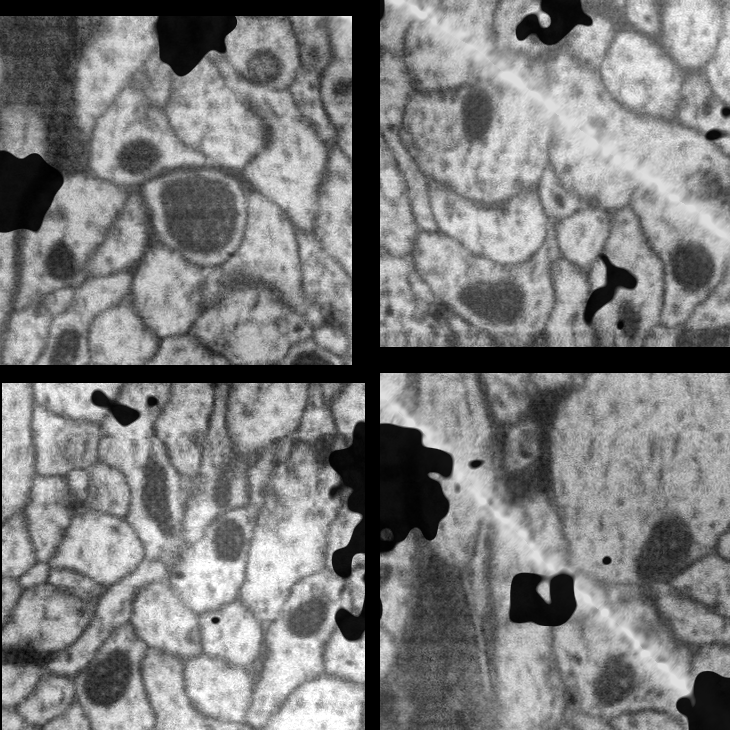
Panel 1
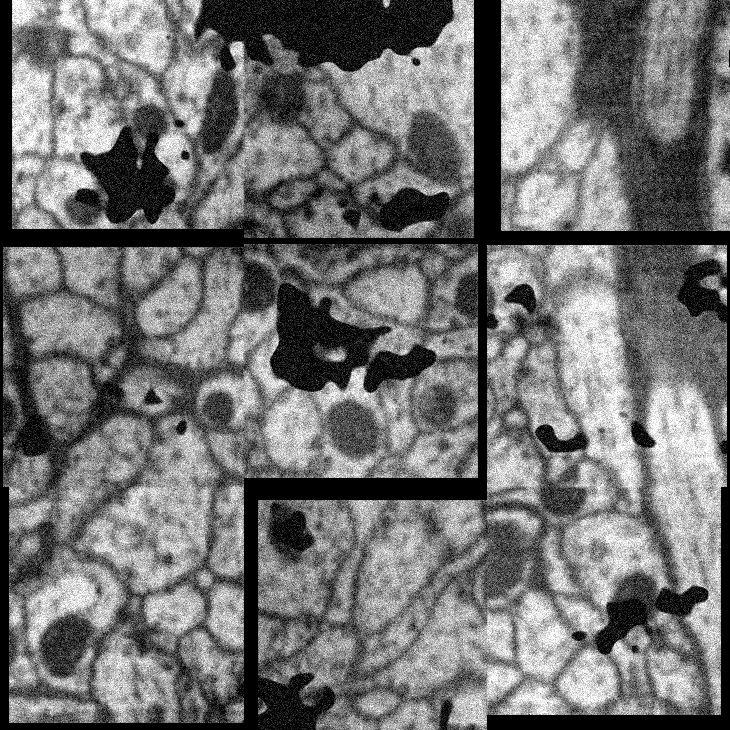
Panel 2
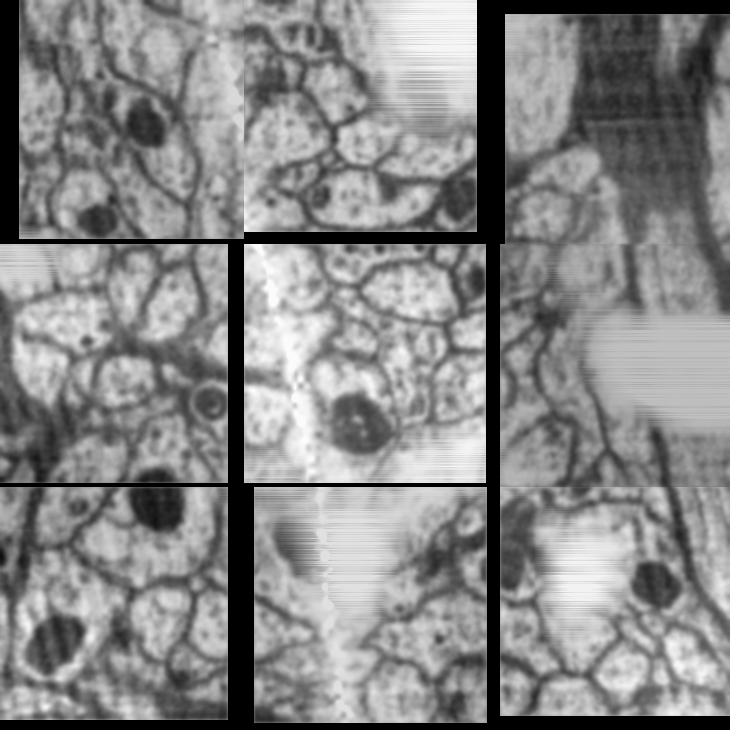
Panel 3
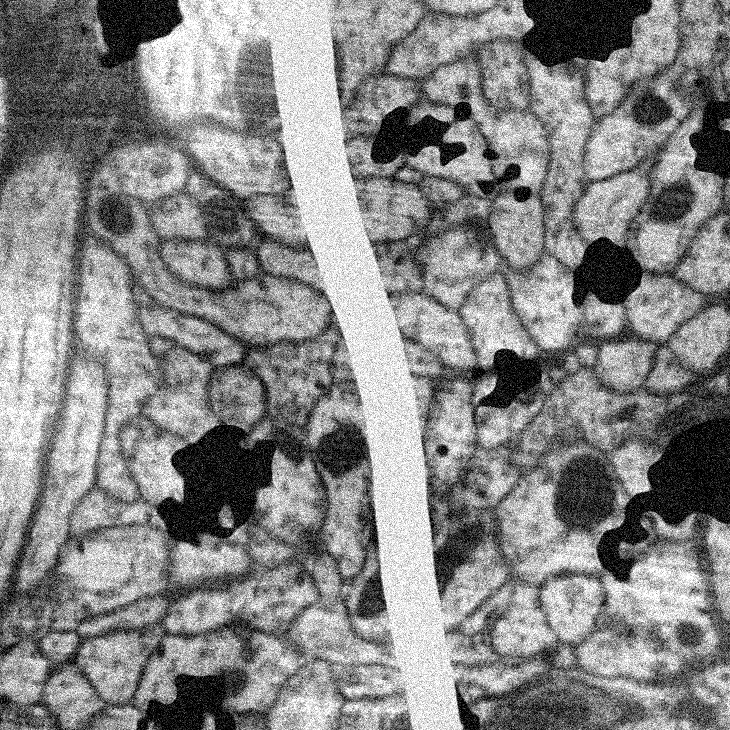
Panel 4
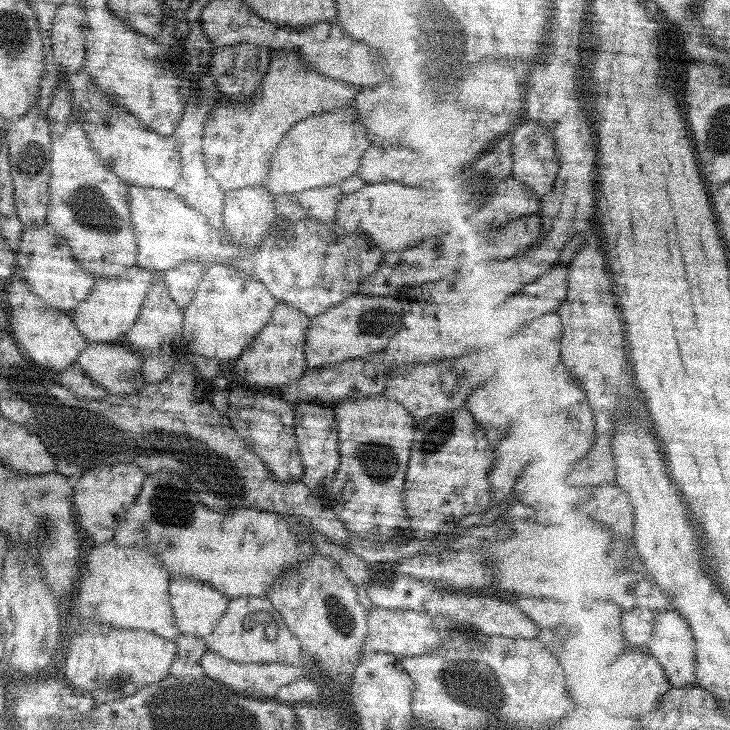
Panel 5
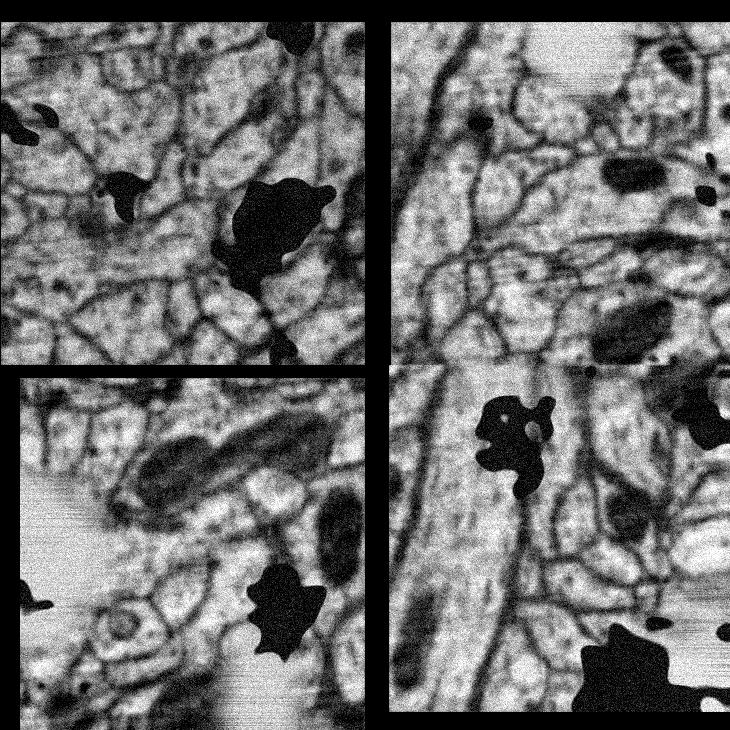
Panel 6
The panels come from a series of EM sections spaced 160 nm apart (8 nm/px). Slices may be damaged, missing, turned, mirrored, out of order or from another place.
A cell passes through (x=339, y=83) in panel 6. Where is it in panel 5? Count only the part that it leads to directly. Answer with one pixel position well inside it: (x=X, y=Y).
(x=15, y=61)

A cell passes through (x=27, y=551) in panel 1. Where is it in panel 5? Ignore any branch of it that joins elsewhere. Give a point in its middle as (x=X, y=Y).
(x=381, y=165)

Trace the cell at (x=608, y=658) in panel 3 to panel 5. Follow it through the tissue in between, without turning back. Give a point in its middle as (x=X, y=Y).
(x=637, y=681)

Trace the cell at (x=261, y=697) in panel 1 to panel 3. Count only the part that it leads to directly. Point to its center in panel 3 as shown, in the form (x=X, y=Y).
(x=85, y=203)

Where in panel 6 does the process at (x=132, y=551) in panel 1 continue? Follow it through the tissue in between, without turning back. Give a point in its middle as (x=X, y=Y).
(x=42, y=159)

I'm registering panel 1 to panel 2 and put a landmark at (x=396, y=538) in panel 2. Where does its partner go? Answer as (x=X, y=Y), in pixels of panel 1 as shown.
(x=327, y=170)

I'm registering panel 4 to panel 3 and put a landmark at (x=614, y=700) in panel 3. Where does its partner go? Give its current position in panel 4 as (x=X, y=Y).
(x=93, y=729)

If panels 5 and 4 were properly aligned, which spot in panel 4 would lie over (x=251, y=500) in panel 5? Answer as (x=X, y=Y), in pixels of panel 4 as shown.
(x=509, y=486)

